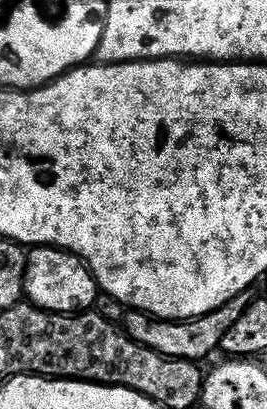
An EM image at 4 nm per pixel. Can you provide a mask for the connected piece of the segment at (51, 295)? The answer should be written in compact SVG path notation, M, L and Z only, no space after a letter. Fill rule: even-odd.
M35 247L27 253L23 292L30 304L47 313L85 313L94 310L95 300L101 297L99 284L83 260L63 249L50 247Z

